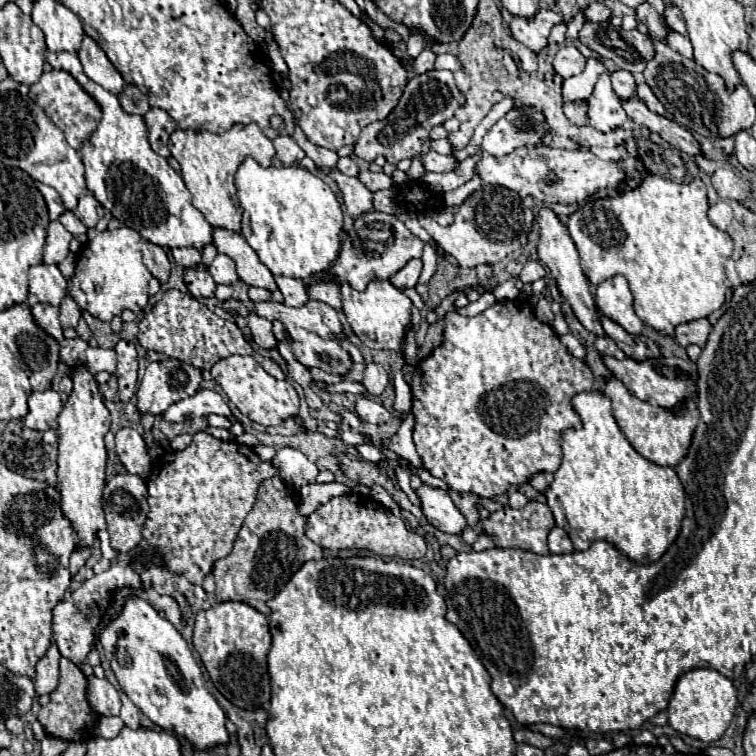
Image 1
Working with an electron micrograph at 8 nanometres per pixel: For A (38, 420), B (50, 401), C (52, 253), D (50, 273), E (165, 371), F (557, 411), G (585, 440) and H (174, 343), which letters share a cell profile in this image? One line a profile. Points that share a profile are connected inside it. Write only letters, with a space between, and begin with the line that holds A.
A B
C
D
E
F
G
H

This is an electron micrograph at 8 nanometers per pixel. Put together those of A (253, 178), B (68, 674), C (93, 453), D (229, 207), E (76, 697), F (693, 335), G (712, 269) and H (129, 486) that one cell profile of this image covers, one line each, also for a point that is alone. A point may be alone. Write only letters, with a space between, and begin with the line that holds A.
A
B E
C
D
F
G
H

